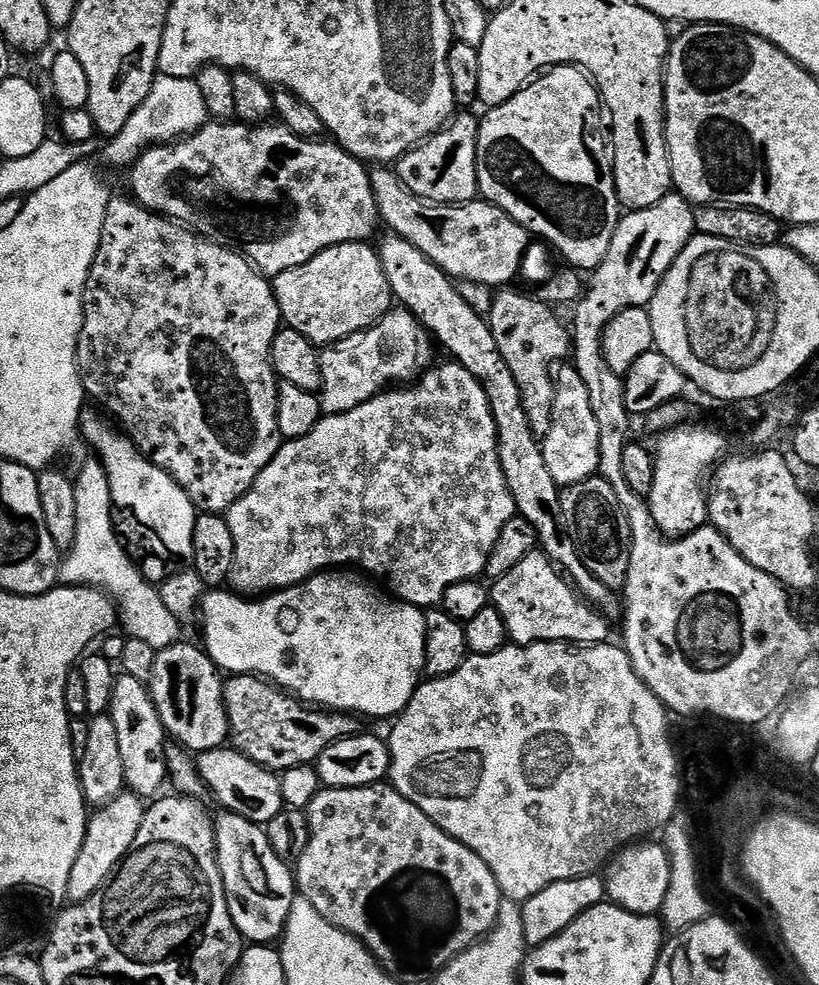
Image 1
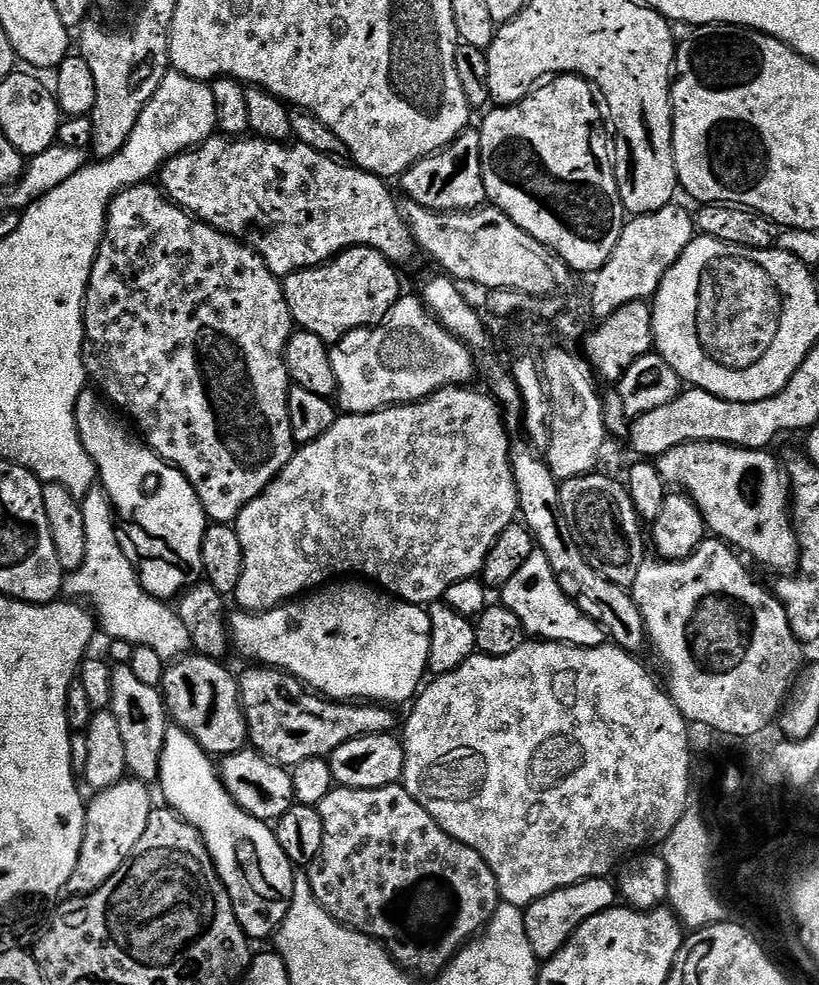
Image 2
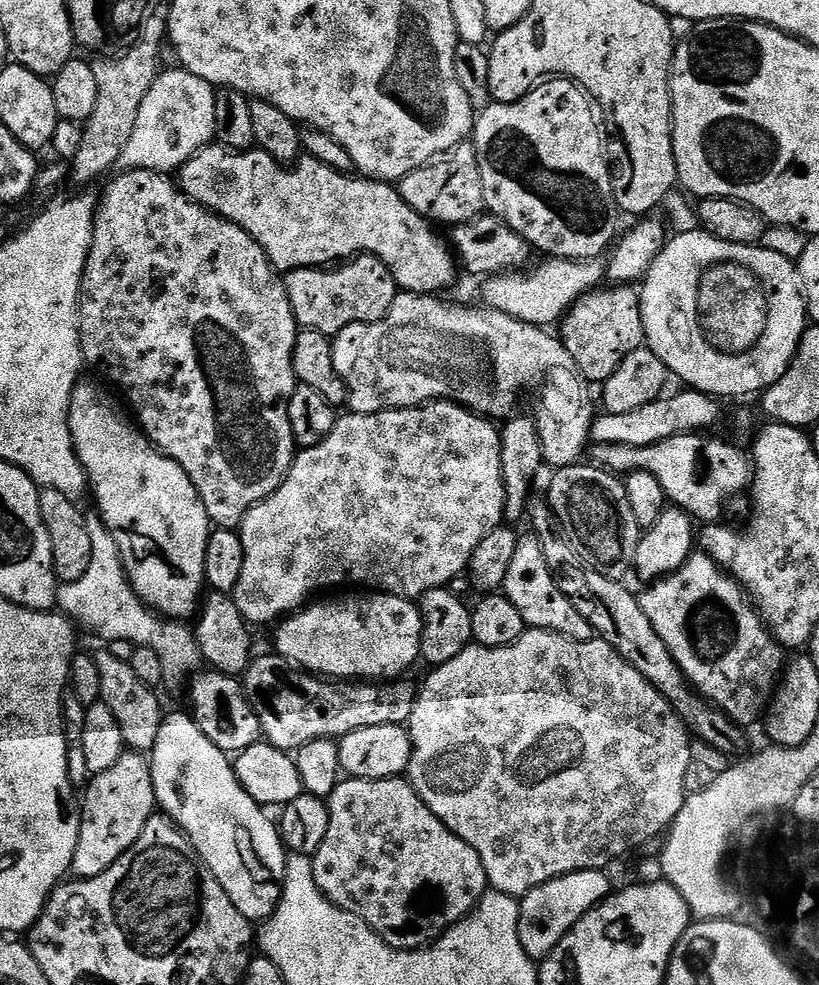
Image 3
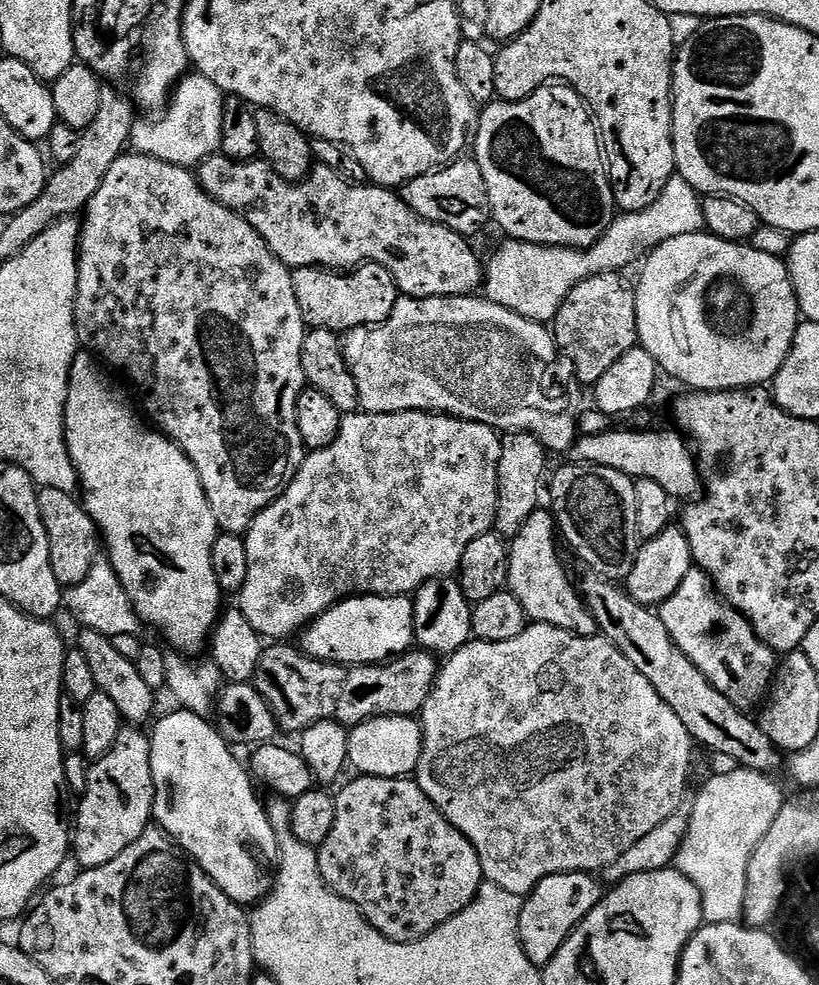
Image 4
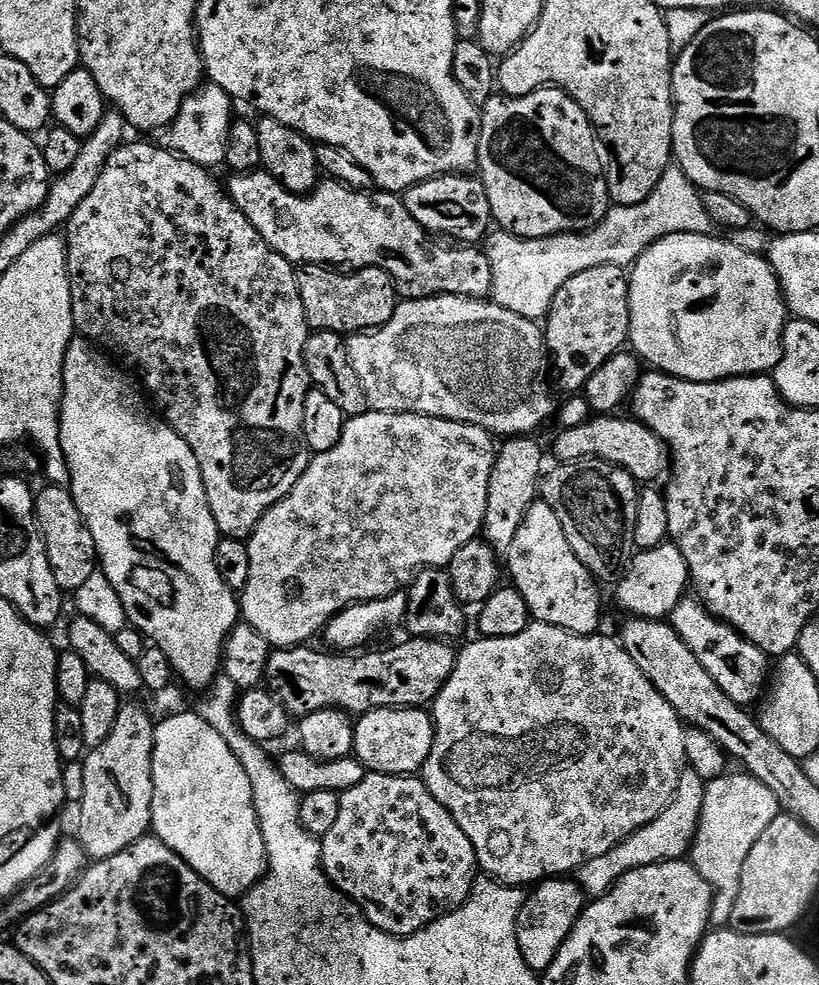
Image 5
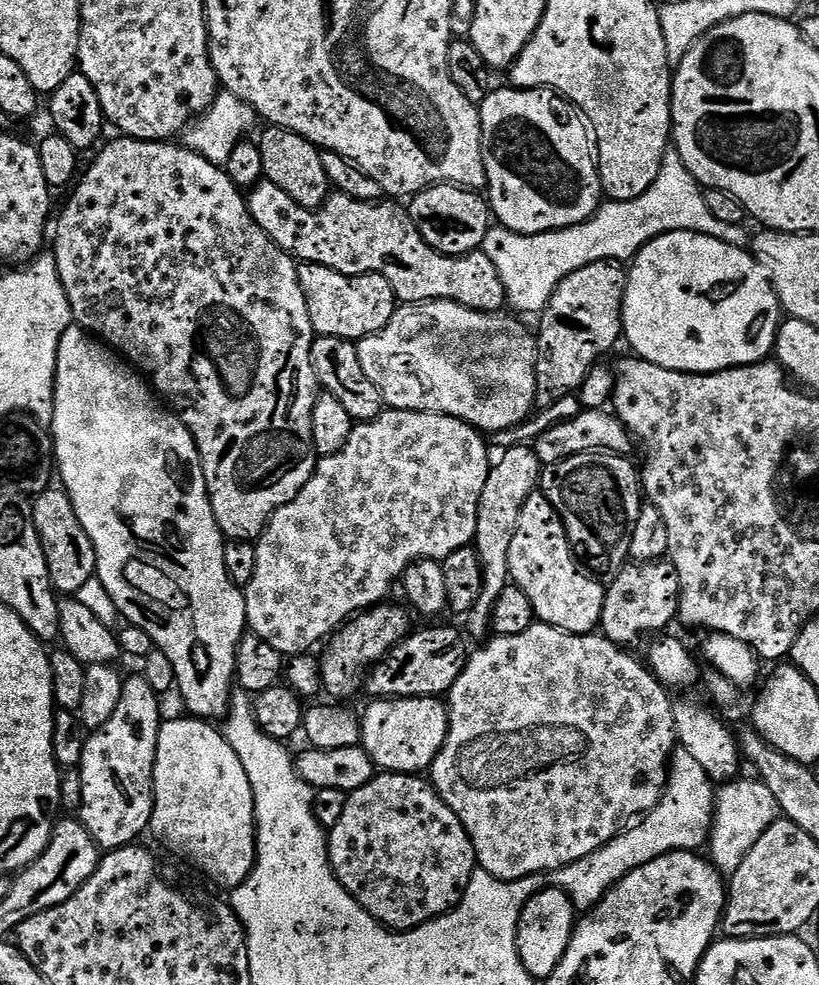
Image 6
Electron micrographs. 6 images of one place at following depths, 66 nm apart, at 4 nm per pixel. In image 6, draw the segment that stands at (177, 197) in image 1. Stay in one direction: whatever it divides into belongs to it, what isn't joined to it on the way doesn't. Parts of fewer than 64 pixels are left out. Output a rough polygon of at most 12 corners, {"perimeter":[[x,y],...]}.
{"perimeter":[[257,184],[248,210],[283,252],[347,276],[378,272],[400,304],[499,313],[482,250],[447,256],[407,207]]}

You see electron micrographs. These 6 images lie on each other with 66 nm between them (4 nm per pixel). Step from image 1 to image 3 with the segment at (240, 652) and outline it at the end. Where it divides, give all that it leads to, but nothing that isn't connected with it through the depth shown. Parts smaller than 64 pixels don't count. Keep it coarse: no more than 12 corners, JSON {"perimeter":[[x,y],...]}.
{"perimeter":[[400,596],[317,599],[275,651],[321,678],[391,682],[420,660]]}

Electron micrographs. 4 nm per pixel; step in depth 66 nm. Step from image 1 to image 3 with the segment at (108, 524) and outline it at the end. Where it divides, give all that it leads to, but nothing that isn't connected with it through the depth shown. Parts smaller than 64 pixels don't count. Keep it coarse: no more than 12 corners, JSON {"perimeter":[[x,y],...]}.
{"perimeter":[[88,516],[90,566],[55,607],[104,642],[162,658],[176,688],[205,663],[193,629],[140,601],[118,542]]}

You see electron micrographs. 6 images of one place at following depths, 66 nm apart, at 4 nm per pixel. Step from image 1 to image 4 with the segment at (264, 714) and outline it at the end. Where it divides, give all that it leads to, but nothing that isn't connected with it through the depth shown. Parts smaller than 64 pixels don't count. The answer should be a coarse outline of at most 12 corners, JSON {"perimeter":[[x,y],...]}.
{"perimeter":[[265,647],[254,683],[277,725],[415,717],[437,657],[330,664]]}

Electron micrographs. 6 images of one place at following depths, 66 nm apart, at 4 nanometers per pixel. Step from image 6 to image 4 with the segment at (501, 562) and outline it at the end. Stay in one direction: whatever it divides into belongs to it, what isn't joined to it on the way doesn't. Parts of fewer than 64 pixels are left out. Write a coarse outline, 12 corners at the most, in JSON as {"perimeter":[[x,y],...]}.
{"perimeter":[[526,432],[503,437],[494,531],[511,538],[541,507],[549,453]]}

